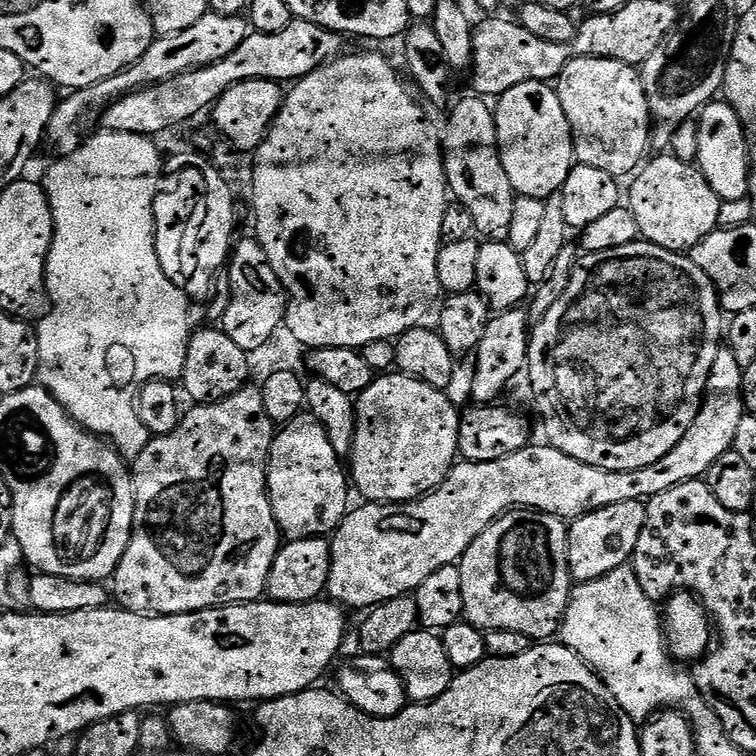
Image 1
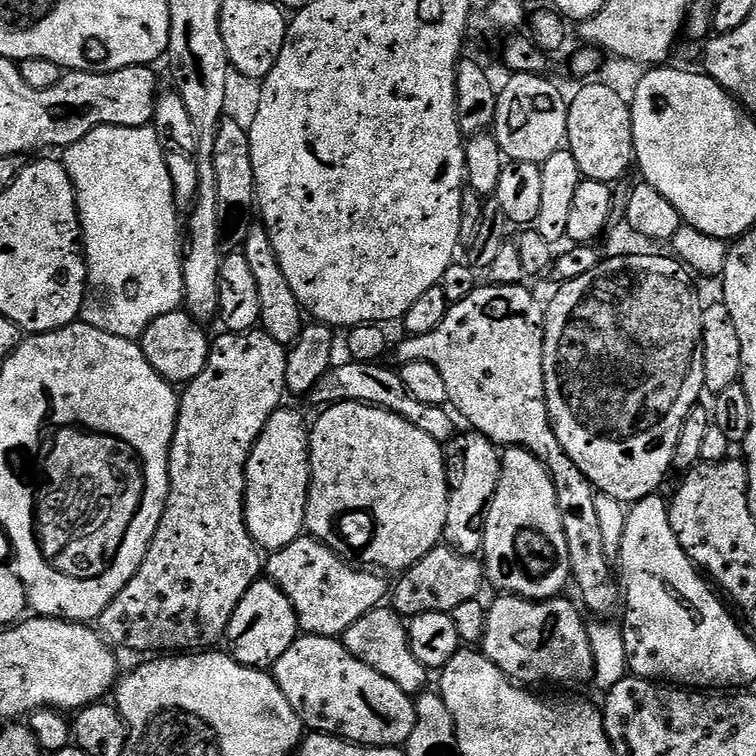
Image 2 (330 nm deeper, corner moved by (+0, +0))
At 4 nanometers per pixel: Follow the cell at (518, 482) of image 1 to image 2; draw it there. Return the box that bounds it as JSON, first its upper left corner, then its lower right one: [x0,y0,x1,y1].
[266,538,386,637]

